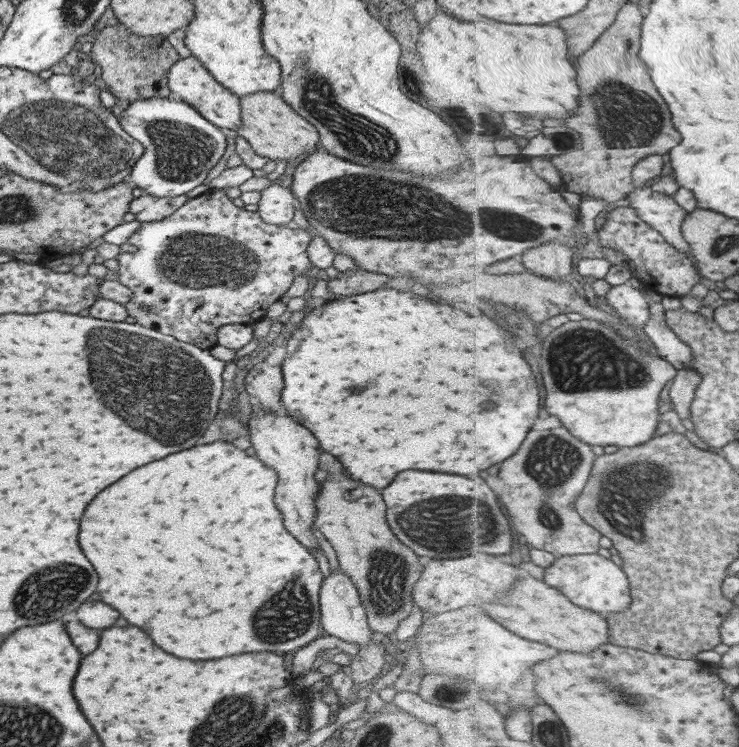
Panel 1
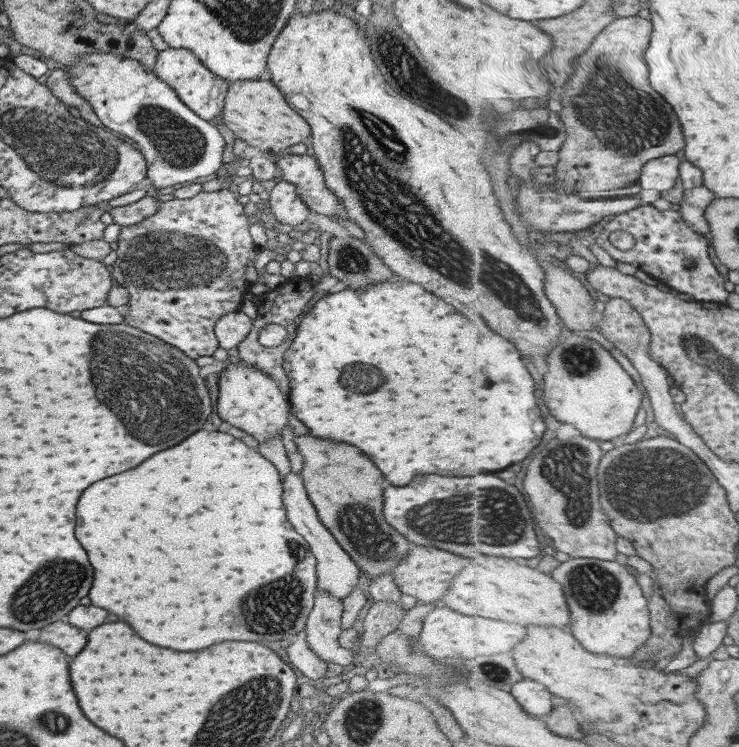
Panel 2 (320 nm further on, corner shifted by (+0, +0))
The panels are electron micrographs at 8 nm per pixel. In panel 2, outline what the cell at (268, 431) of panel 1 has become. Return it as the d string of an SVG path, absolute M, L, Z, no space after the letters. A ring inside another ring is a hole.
M238 363L221 364L217 379L216 411L224 423L233 425L258 442L279 435L287 425L287 396L278 389L278 384L267 373L241 366Z

